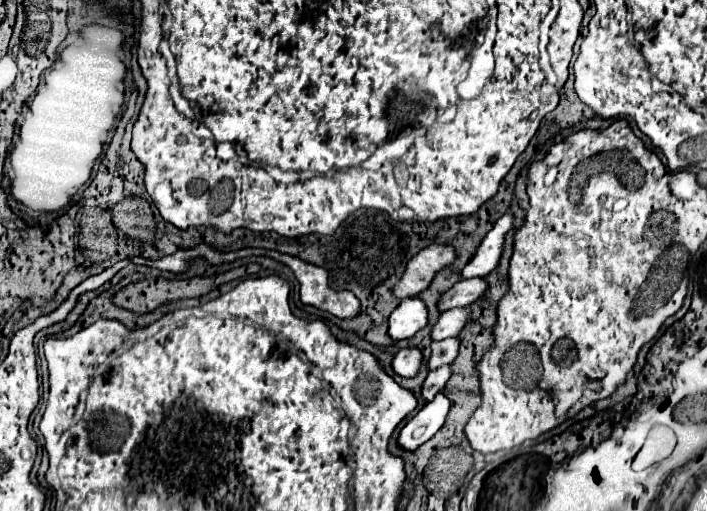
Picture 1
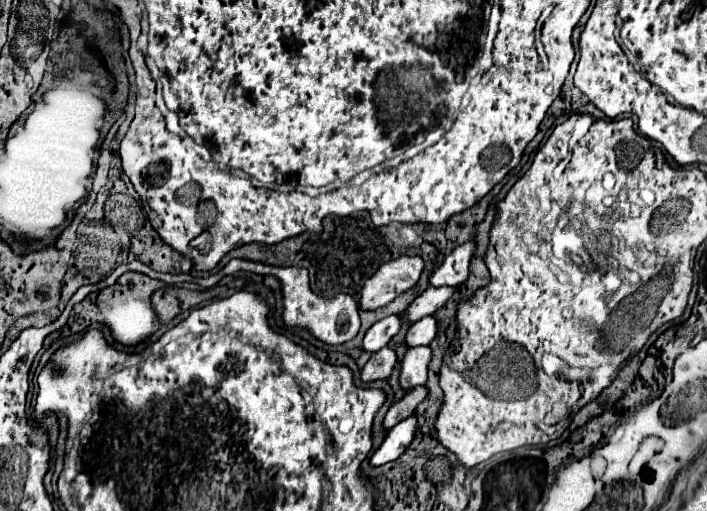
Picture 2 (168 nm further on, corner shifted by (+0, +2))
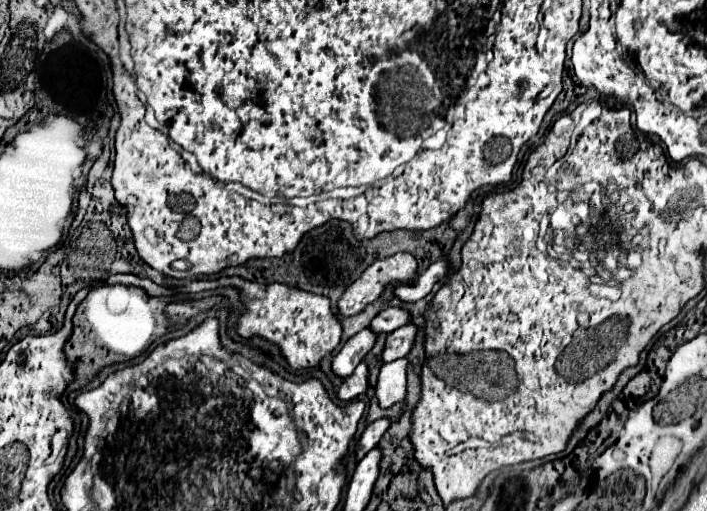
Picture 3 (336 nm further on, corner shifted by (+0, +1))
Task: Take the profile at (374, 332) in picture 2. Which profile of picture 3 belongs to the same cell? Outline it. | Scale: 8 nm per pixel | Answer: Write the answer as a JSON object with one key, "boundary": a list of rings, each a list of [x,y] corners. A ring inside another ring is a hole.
{"boundary":[[[363,329],[359,331],[357,335],[353,335],[345,345],[343,349],[331,359],[331,371],[337,375],[337,377],[349,377],[353,373],[353,369],[363,361],[363,357],[369,353],[369,349],[373,347],[377,335],[369,329]]]}

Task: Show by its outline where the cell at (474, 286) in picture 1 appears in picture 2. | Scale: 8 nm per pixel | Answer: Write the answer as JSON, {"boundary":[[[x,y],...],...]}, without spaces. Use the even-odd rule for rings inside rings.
{"boundary":[[[427,288],[421,296],[415,298],[415,302],[407,308],[407,312],[403,312],[403,318],[409,320],[409,322],[417,322],[425,316],[431,316],[435,314],[439,308],[443,308],[449,298],[455,294],[457,288]]]}

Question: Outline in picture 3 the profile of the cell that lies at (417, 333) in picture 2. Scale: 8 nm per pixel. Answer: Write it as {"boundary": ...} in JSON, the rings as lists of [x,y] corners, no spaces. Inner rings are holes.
{"boundary":[[[403,325],[401,329],[395,329],[393,333],[389,333],[385,347],[383,347],[383,353],[381,353],[381,361],[391,363],[395,359],[405,357],[413,347],[415,333],[417,333],[415,325]]]}

